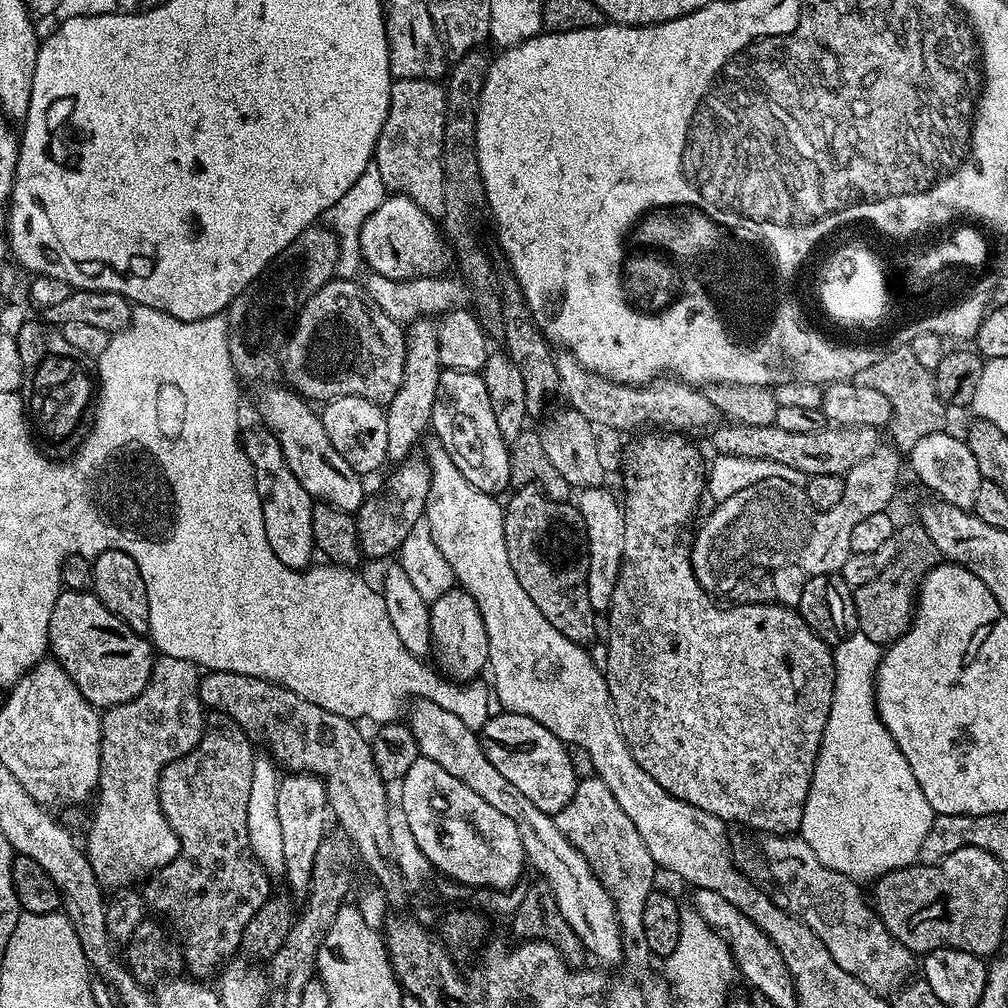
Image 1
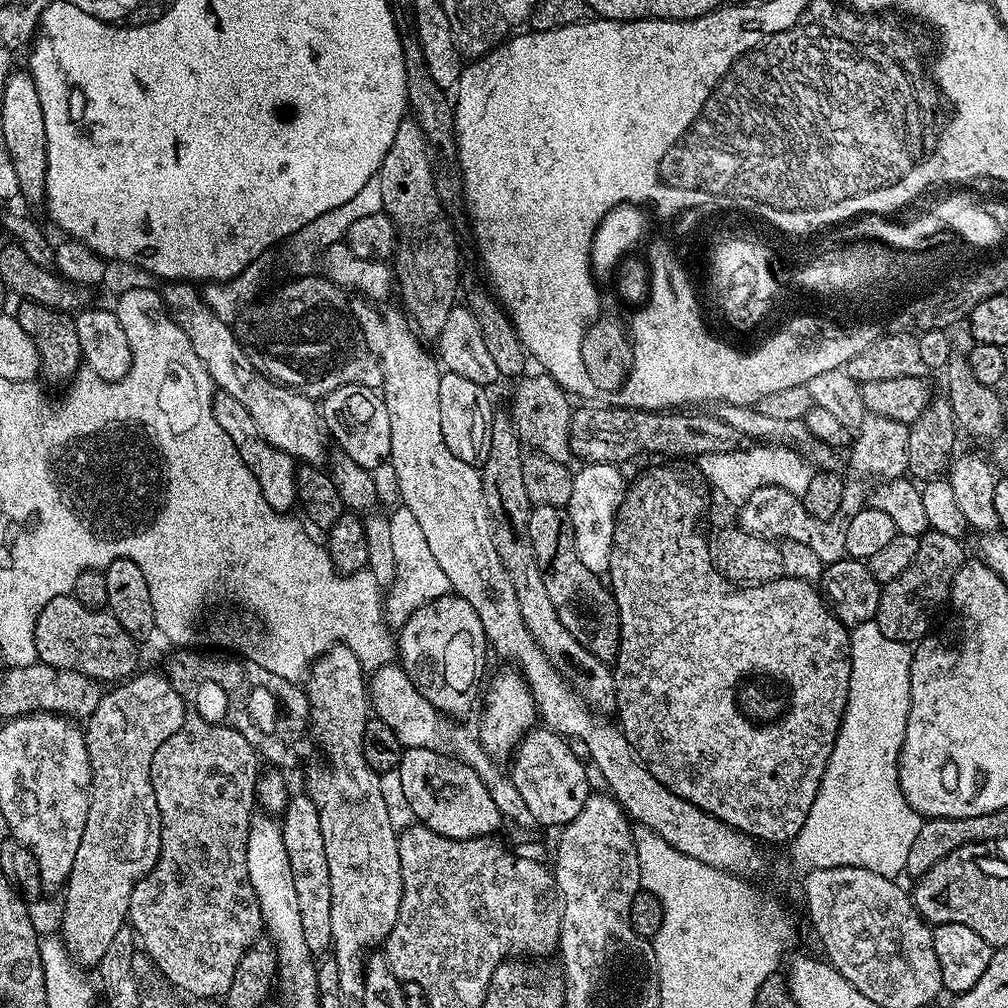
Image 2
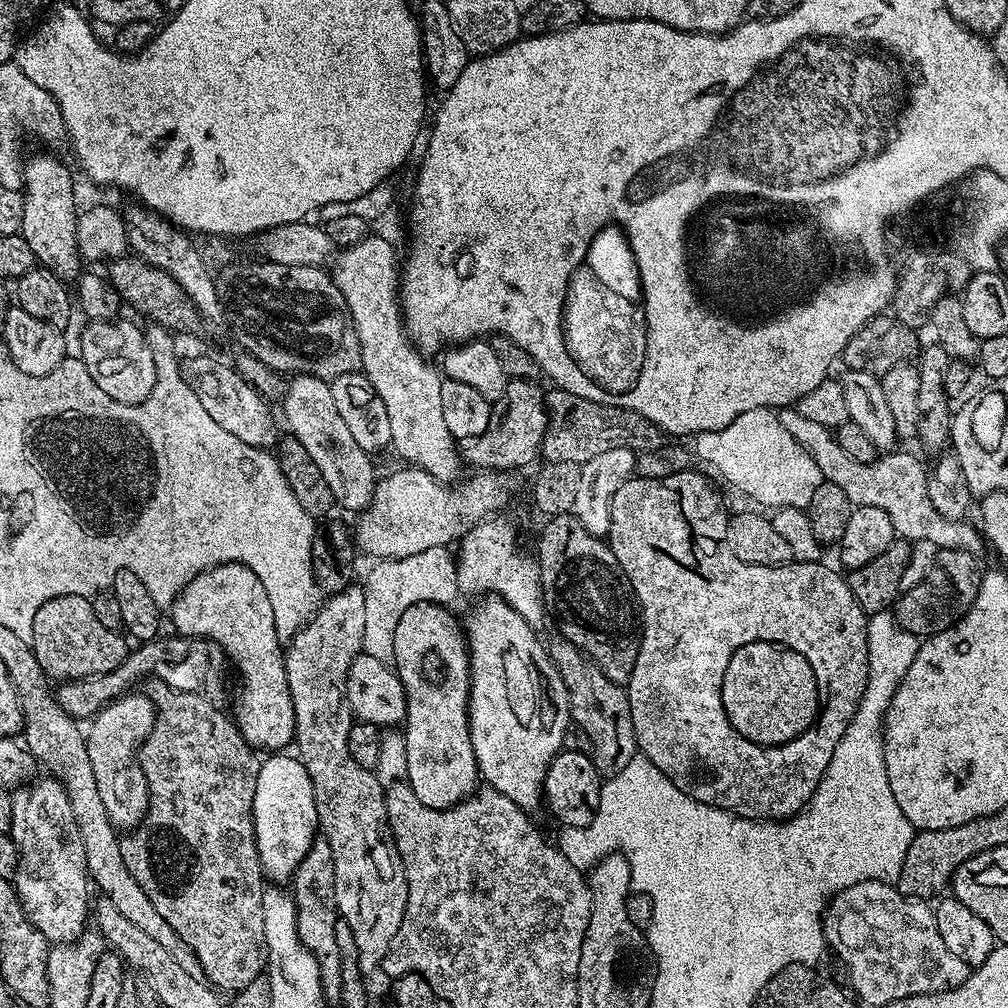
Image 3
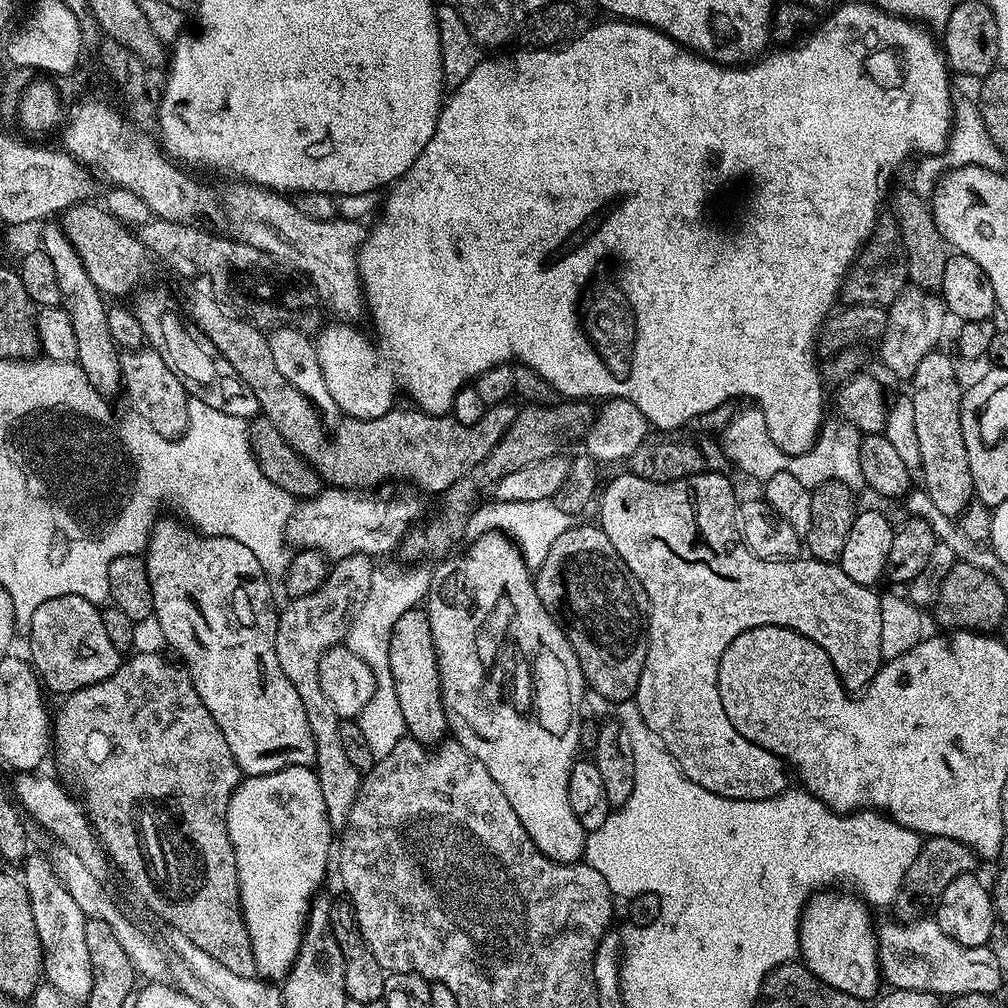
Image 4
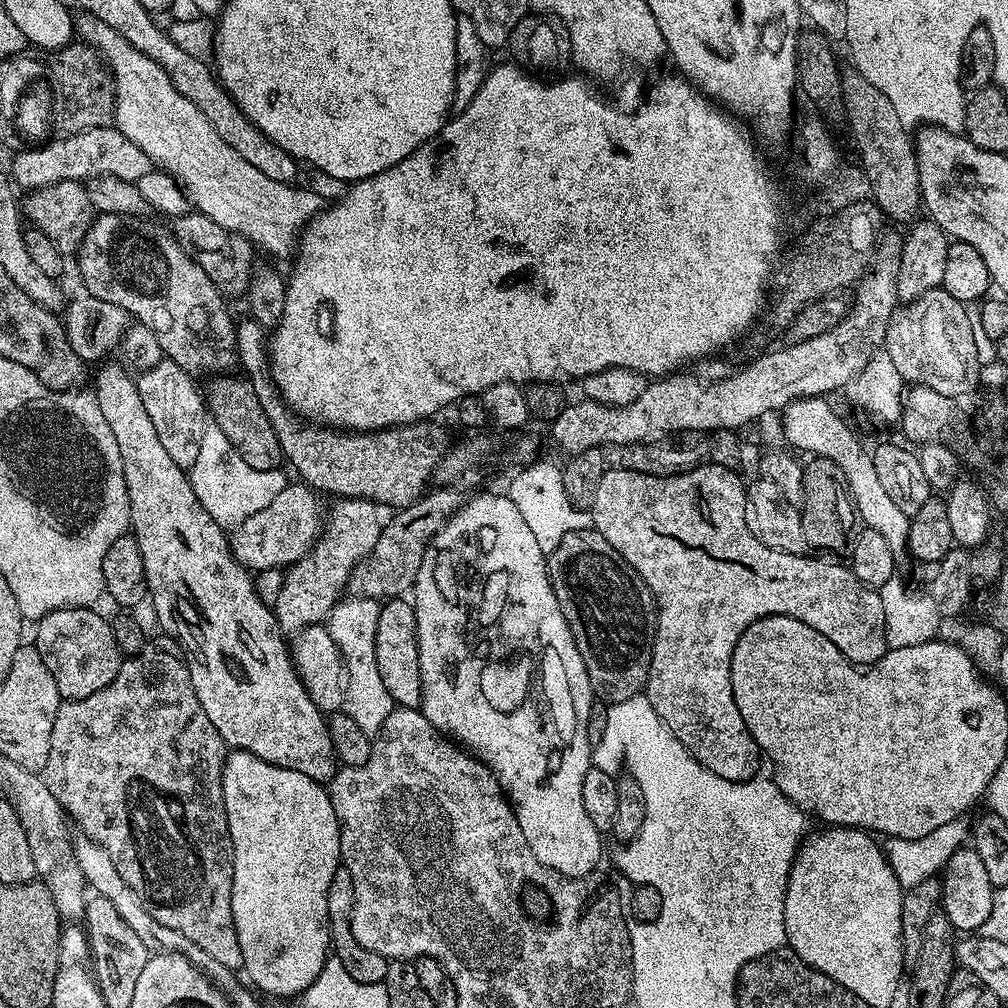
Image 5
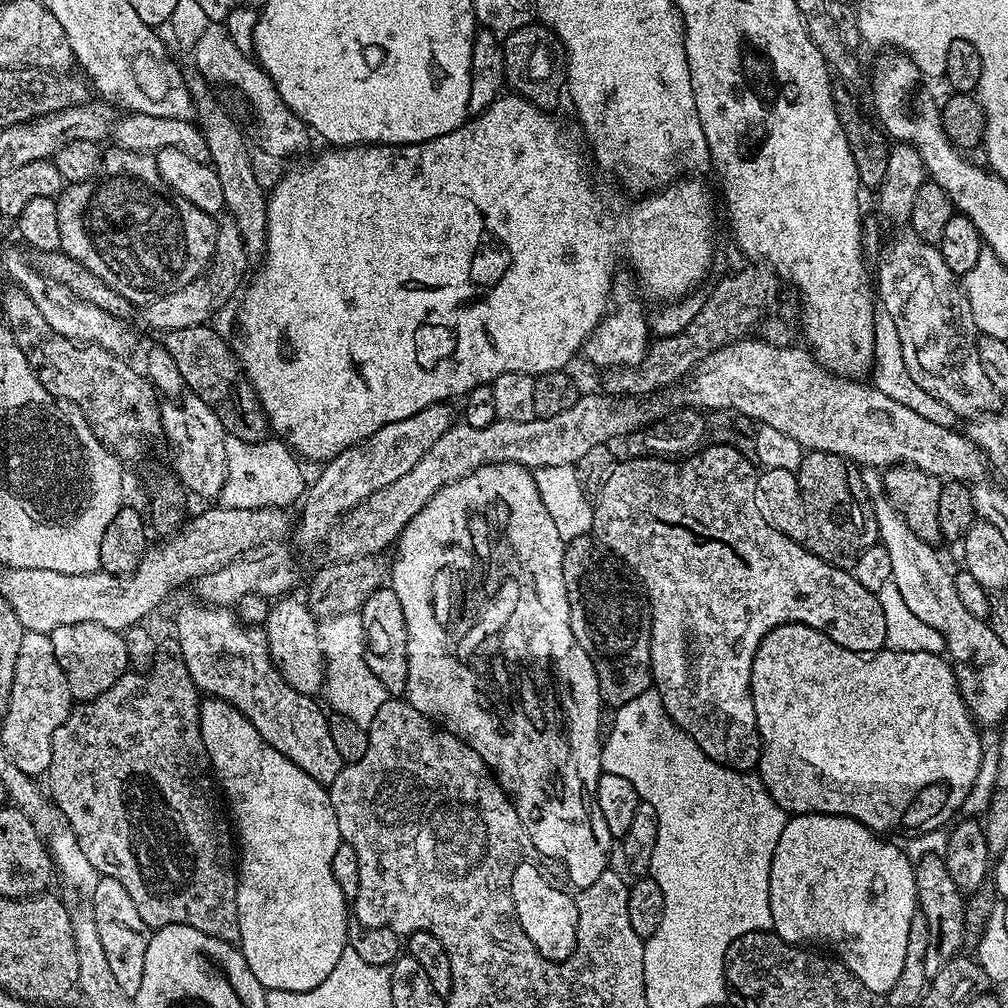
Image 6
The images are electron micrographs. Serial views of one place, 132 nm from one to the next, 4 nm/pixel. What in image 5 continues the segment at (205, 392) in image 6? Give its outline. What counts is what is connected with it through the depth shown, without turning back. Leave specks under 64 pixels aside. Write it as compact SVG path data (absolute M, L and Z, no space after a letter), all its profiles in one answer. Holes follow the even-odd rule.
M232 374L213 379L216 381L213 382L212 389L206 392L206 408L211 419L220 427L222 434L226 434L238 455L254 470L271 472L279 469L282 464L280 443L277 442L274 430L262 410L262 404L258 402L258 394L254 394L247 379L239 375L228 375Z

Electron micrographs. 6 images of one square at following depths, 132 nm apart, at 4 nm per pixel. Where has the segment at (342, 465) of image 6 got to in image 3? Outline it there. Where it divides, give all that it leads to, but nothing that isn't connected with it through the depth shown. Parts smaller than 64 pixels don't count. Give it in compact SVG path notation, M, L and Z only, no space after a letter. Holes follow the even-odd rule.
M353 582L341 592L331 593L308 619L304 627L299 628L284 648L284 669L288 693L294 702L296 734L294 752L306 766L310 782L314 786L314 806L319 835L330 842L330 851L334 854L334 898L339 919L350 926L354 934L354 946L358 946L358 966L361 972L371 974L384 963L384 955L400 933L402 918L406 914L408 901L408 883L404 867L396 853L396 845L386 831L386 808L384 806L385 785L381 784L371 768L358 766L350 758L348 735L354 723L354 717L346 703L344 683L355 656L359 656L364 639L362 633L366 626L366 598L363 587Z

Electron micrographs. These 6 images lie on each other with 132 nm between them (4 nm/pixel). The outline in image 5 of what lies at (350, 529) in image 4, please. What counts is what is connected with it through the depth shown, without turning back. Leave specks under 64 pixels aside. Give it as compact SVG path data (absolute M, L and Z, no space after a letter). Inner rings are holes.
M303 482L285 483L284 489L258 514L237 524L230 536L232 554L239 564L249 570L262 568L287 569L307 556L312 545L320 539L322 512L316 505L317 493Z

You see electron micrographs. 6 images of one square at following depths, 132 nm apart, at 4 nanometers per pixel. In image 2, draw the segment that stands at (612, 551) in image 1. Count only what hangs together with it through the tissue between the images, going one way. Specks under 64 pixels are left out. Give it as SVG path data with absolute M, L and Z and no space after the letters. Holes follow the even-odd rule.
M585 463L575 469L572 481L574 482L574 494L570 494L570 502L566 509L570 522L574 526L574 550L578 550L578 558L586 570L590 570L595 576L603 577L610 566L610 550L614 546L614 526L620 504L624 500L626 480L620 473L621 469L615 464L589 464Z

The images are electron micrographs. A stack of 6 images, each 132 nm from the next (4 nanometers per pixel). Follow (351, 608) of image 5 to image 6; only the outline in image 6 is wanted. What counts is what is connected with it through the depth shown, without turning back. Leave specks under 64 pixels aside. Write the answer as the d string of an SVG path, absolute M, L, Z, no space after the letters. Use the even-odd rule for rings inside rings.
M359 612L350 614L334 614L334 618L326 618L318 623L318 638L322 642L324 655L324 686L322 696L328 699L327 707L332 712L346 714L353 722L365 726L374 722L374 714L382 706L382 702L390 699L388 691L374 678L370 666L366 666L364 657L364 635L362 634L362 618Z

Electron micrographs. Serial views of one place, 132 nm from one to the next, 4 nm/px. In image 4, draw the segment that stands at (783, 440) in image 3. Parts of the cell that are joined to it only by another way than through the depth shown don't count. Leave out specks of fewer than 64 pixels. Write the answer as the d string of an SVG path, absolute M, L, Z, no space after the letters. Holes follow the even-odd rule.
M755 406L744 407L748 408L742 409L725 426L722 447L727 459L732 464L736 463L746 475L764 478L773 476L776 472L790 471L798 478L798 482L802 482L802 486L810 490L826 483L827 480L836 480L853 490L865 487L862 464L858 462L862 433L857 428L849 427L848 432L840 432L839 419L836 419L837 421L832 418L825 419L815 446L809 452L803 452L801 456L789 459L776 449L772 440L768 439L766 418L761 414L760 409Z

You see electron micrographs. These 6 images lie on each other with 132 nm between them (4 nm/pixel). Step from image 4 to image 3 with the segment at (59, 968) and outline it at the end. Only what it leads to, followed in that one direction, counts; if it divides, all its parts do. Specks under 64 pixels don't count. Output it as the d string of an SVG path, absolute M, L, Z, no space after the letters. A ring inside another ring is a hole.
M55 778L40 779L33 779L27 786L17 787L12 792L10 835L18 850L18 870L14 887L26 918L48 940L49 945L71 944L86 931L84 922L87 916L88 919L90 916L90 877L86 866L86 850L82 846L82 834L76 825L76 816L72 813L70 802L66 798L64 785Z

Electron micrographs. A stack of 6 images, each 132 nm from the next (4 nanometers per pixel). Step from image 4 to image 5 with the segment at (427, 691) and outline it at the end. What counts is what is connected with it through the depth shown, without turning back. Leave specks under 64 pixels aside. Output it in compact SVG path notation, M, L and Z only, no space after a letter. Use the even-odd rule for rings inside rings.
M397 598L381 603L376 631L376 657L378 672L382 674L382 682L390 694L393 705L401 708L419 708L422 698L422 678L416 637L416 609L406 601L407 599Z

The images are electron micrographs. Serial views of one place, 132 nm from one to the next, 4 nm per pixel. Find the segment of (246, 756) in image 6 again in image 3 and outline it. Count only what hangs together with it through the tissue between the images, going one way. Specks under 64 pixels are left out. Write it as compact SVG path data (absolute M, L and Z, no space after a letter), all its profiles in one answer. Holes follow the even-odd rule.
M272 754L260 765L258 782L254 786L252 803L252 830L256 835L256 850L260 870L269 881L291 881L298 862L306 856L318 836L314 786L306 766L295 755Z

